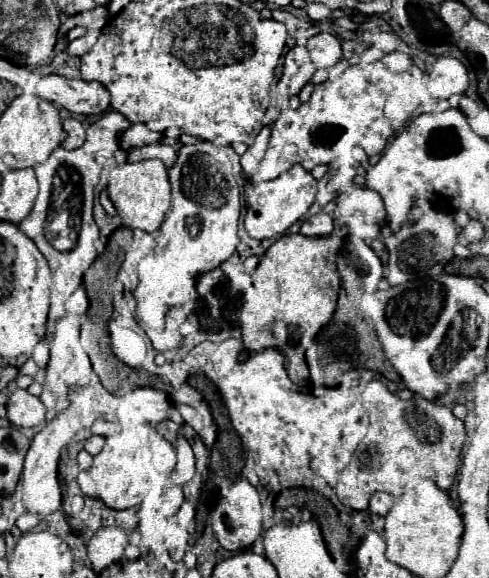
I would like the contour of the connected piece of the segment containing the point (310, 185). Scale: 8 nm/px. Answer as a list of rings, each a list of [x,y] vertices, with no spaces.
[[[294,165],[290,171],[282,173],[280,177],[266,181],[266,183],[250,183],[246,187],[246,201],[248,201],[248,209],[246,209],[246,217],[244,217],[244,229],[252,239],[270,239],[276,237],[280,233],[284,233],[294,221],[298,221],[302,215],[306,215],[306,211],[310,209],[310,205],[316,199],[316,187],[318,181],[310,175],[310,171],[302,169],[300,165]]]

